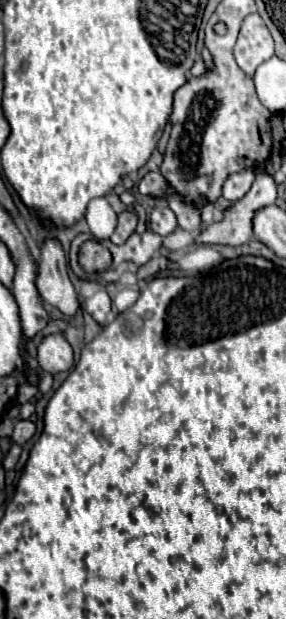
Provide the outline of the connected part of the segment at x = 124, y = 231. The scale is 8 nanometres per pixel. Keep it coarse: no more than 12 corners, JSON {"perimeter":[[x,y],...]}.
{"perimeter":[[121,212],[111,242],[123,244],[135,232],[137,216]]}

